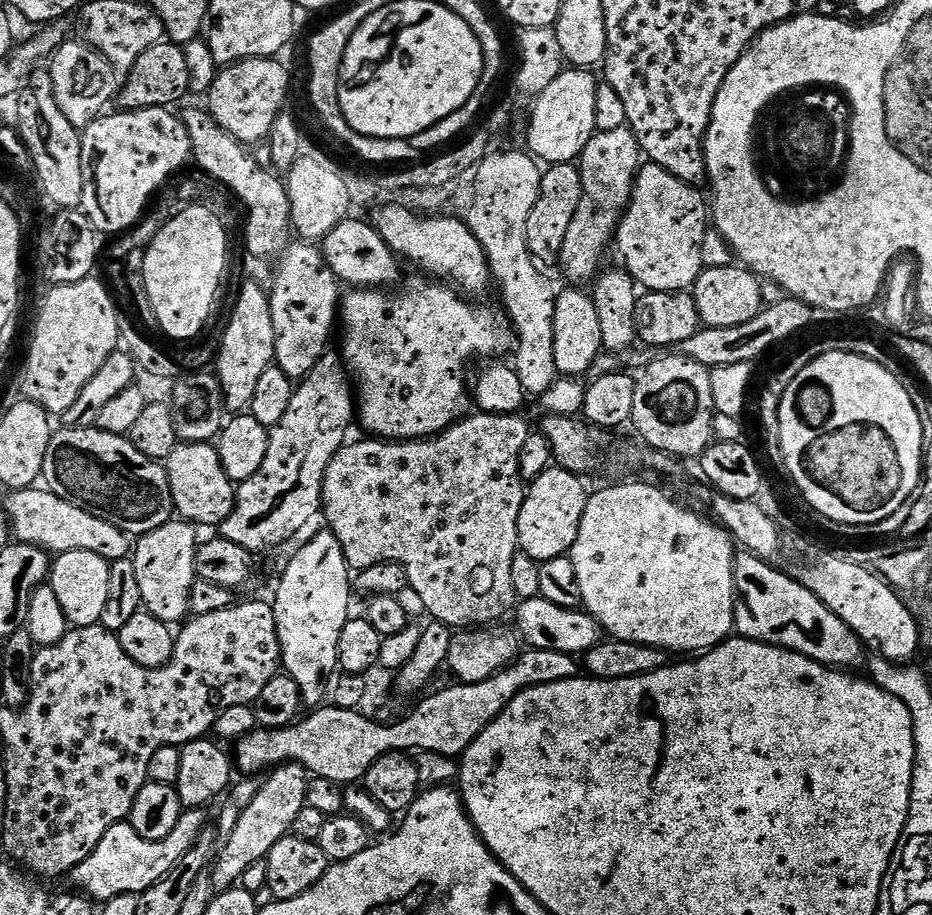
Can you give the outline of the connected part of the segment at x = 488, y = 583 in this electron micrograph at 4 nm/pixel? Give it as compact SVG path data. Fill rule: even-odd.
M480 412L469 414L457 424L451 424L445 432L422 440L381 440L364 438L357 444L345 443L343 448L334 454L330 466L326 466L324 475L324 499L322 501L322 520L325 520L327 531L342 542L342 554L346 558L349 569L359 570L375 564L401 564L406 570L408 587L414 589L422 597L425 613L435 623L447 624L453 630L478 629L481 626L492 626L508 611L515 609L518 597L514 590L514 582L510 578L510 569L514 566L514 558L518 551L518 514L522 510L526 481L520 474L522 446L526 446L526 438L530 428L520 414L494 414Z

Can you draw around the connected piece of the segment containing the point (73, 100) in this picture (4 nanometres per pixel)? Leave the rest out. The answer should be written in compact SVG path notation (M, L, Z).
M69 38L60 45L58 57L50 64L52 71L54 98L61 107L62 113L73 123L73 126L83 130L105 111L108 103L115 101L118 96L118 73L101 52L81 42Z

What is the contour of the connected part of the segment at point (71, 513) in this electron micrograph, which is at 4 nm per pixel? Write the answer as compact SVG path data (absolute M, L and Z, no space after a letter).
M43 487L17 488L7 495L2 512L8 518L11 535L19 543L33 544L49 554L90 550L109 562L129 559L133 551L134 540L128 533L118 530L118 526L110 526L110 522L102 522L102 518L94 518L94 514L58 498Z

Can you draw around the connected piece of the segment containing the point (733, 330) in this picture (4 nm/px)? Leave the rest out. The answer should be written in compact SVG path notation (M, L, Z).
M789 298L777 305L761 308L759 314L750 318L750 322L742 322L742 326L701 327L700 331L694 334L694 338L686 338L686 342L679 344L678 352L679 355L690 358L709 370L734 366L738 362L752 364L763 352L770 351L775 344L780 344L783 340L790 339L795 332L810 327L815 316L818 316L817 309L811 308L805 300Z

